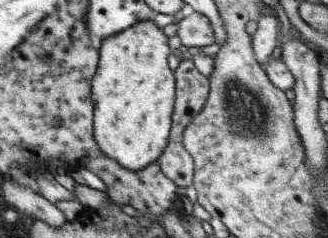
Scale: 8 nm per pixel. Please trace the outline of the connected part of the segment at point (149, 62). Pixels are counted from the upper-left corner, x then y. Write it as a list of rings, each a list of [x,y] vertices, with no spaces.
[[[143,19],[139,24],[125,29],[122,33],[107,37],[100,49],[97,71],[92,81],[92,101],[94,104],[94,130],[97,147],[105,157],[111,157],[123,169],[139,171],[155,163],[167,147],[174,100],[176,99],[176,81],[174,71],[167,63],[167,57],[173,52],[169,49],[168,37],[151,19]]]

